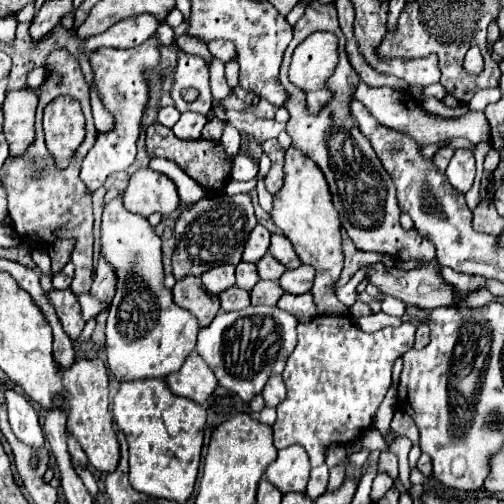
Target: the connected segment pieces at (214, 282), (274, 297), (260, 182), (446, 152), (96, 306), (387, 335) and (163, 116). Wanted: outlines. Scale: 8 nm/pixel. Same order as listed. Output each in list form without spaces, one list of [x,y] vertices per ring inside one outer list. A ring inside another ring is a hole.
[[[222,264],[222,266],[216,266],[208,272],[202,274],[202,284],[204,288],[210,292],[210,294],[220,294],[224,292],[226,288],[234,286],[236,284],[236,278],[234,278],[234,266],[232,264]]]
[[[260,280],[260,282],[252,288],[252,292],[250,292],[254,306],[258,306],[258,304],[268,304],[268,306],[272,306],[272,304],[276,304],[276,302],[280,300],[282,294],[284,294],[282,286],[280,286],[278,282],[270,282],[270,280]]]
[[[258,176],[256,178],[256,192],[258,192],[258,202],[260,202],[260,206],[266,210],[266,212],[270,212],[270,208],[272,208],[272,194],[266,190],[266,186],[264,186],[264,176]]]
[[[442,148],[442,150],[434,156],[434,164],[436,164],[436,168],[440,168],[440,172],[446,172],[446,166],[448,166],[452,154],[454,154],[452,148]]]
[[[86,292],[86,294],[80,294],[78,296],[78,302],[84,306],[84,310],[82,310],[82,318],[84,318],[84,322],[88,322],[88,320],[92,320],[96,314],[100,314],[100,310],[106,310],[111,304],[109,302],[100,302],[92,292]]]
[[[318,316],[306,324],[298,324],[298,344],[286,362],[286,370],[282,374],[288,398],[276,408],[278,420],[274,424],[274,446],[288,448],[292,444],[304,446],[310,456],[312,466],[324,464],[326,448],[332,444],[352,444],[360,438],[364,430],[372,426],[372,418],[384,400],[390,384],[392,384],[392,366],[404,356],[414,344],[416,324],[404,322],[398,328],[382,328],[374,334],[366,334],[356,330],[348,316]]]
[[[174,106],[160,108],[160,112],[158,112],[158,122],[160,122],[162,126],[168,126],[168,128],[172,128],[172,126],[178,122],[178,118],[180,118],[180,112],[178,112]]]

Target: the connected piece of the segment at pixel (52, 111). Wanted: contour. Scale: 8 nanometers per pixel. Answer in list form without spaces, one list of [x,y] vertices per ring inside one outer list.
[[[60,96],[44,110],[44,134],[48,152],[55,158],[60,169],[70,164],[76,148],[86,136],[86,122],[80,110],[80,102],[70,96]]]

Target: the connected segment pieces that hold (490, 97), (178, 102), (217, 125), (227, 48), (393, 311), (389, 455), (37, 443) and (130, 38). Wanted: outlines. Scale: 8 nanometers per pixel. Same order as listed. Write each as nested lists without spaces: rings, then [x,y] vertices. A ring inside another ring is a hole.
[[[482,88],[482,90],[478,90],[478,92],[474,94],[474,98],[470,100],[468,106],[470,106],[470,110],[480,110],[480,106],[492,104],[492,102],[496,102],[500,96],[502,96],[500,88]]]
[[[186,52],[178,54],[178,68],[174,72],[174,84],[170,92],[174,106],[180,112],[200,112],[206,114],[212,106],[212,94],[210,94],[210,74],[208,74],[208,64],[200,56],[192,56]],[[186,86],[194,86],[200,90],[200,96],[196,102],[184,102],[180,96],[180,90]]]
[[[214,118],[214,120],[210,120],[210,122],[204,126],[202,138],[208,138],[208,140],[220,140],[222,130],[224,130],[224,124],[222,124],[218,118]]]
[[[216,40],[216,42],[208,44],[208,50],[212,52],[212,56],[214,56],[214,58],[222,60],[224,64],[226,64],[226,62],[230,62],[232,59],[237,58],[235,46],[230,41]]]
[[[386,296],[386,298],[382,300],[382,312],[390,314],[390,316],[402,318],[402,316],[404,316],[404,308],[406,308],[406,304],[404,304],[402,300],[392,298],[392,296]],[[386,306],[388,306],[388,308],[386,308]]]
[[[386,450],[380,454],[380,472],[388,472],[392,478],[398,478],[398,458],[394,452]]]
[[[6,390],[6,406],[8,406],[8,418],[14,434],[28,446],[40,448],[44,446],[44,434],[42,427],[38,424],[38,414],[30,400],[22,396],[16,390]]]
[[[140,14],[140,16],[132,16],[116,22],[110,30],[106,30],[106,34],[92,36],[90,40],[84,40],[82,46],[86,52],[94,52],[104,46],[132,48],[148,40],[156,32],[156,28],[158,28],[158,22],[152,14]]]

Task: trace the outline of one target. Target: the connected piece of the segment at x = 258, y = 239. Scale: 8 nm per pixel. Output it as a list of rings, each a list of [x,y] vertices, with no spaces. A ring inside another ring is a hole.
[[[256,226],[246,240],[242,262],[258,262],[268,252],[268,246],[270,246],[270,232],[264,226]]]

